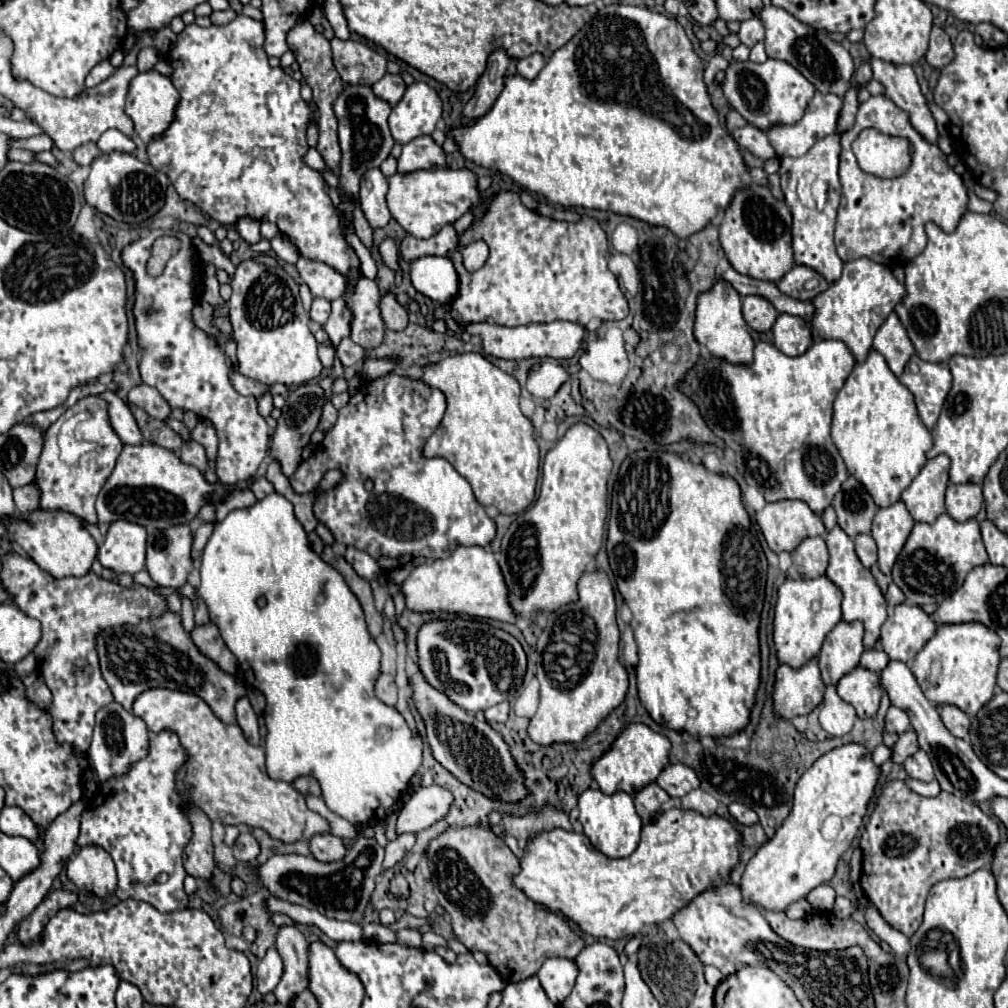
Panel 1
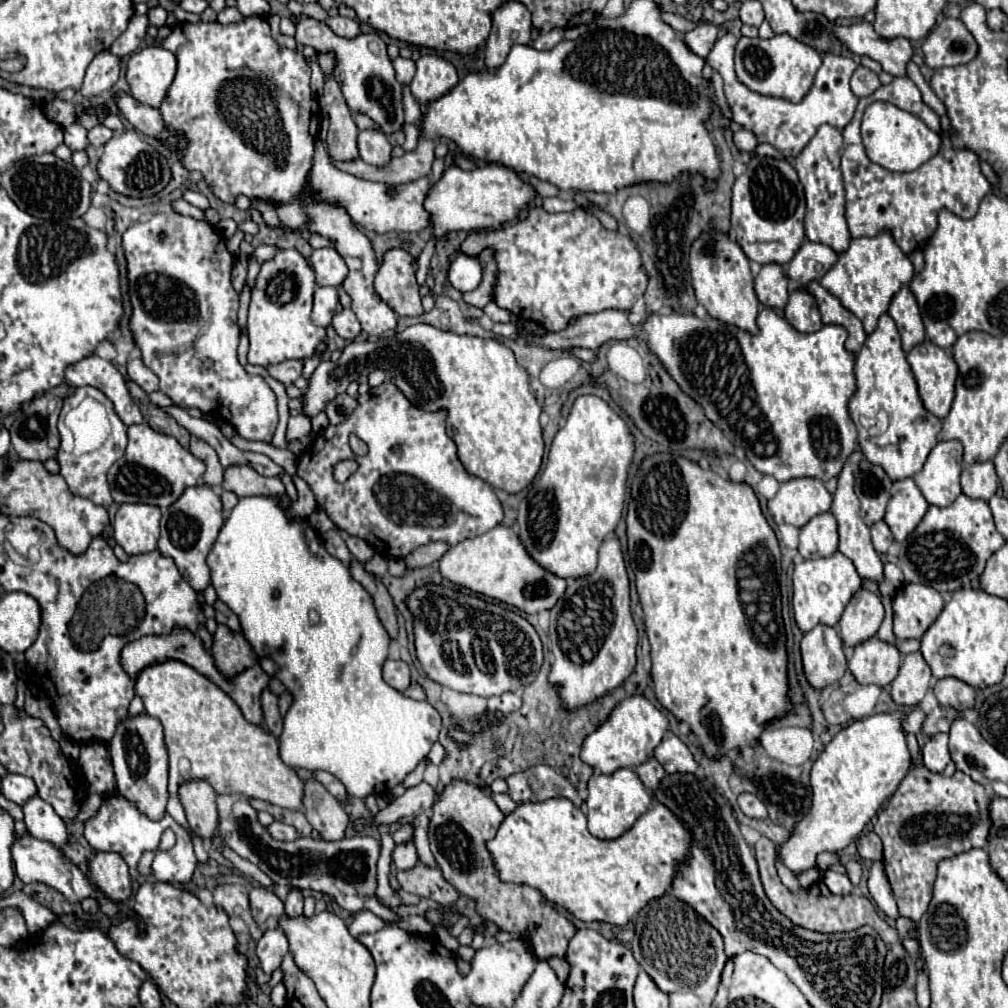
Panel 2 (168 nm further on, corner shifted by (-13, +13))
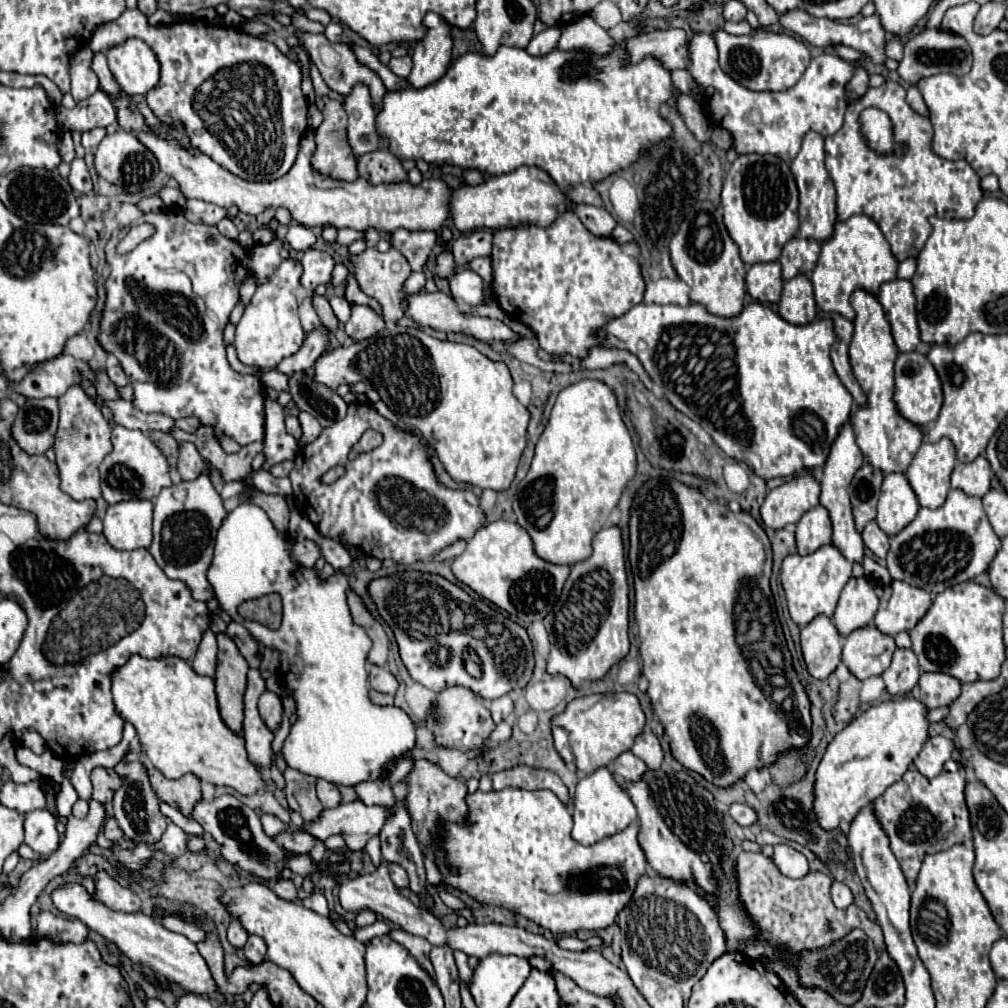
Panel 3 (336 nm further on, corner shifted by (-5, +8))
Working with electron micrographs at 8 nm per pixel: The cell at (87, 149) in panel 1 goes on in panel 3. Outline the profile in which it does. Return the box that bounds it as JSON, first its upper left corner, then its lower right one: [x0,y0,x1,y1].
[82,127,108,149]

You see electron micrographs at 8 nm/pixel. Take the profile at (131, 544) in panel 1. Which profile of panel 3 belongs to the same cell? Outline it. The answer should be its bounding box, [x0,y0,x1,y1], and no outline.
[104,501,152,551]

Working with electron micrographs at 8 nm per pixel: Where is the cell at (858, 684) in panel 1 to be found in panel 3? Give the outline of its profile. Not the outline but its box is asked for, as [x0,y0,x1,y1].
[842,625,896,681]

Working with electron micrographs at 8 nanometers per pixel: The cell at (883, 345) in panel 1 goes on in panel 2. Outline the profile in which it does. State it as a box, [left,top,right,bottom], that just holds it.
[888,286,926,352]

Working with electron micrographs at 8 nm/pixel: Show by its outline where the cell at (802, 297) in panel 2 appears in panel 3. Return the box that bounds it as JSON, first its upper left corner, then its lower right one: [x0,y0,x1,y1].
[778,275,816,323]

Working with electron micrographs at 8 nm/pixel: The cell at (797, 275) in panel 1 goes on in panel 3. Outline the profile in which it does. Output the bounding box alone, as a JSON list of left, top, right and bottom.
[780,237,820,281]

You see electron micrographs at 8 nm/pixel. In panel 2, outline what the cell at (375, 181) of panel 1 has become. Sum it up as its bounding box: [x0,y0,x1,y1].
[358,130,392,166]

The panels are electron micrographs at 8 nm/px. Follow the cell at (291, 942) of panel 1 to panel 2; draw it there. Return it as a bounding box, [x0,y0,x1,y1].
[284,888,304,916]

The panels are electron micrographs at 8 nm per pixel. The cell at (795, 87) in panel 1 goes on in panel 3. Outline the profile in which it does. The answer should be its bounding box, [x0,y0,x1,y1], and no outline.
[714,29,810,91]

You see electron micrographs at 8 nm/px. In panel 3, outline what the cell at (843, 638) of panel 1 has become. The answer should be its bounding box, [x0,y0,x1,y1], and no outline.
[834,579,878,637]

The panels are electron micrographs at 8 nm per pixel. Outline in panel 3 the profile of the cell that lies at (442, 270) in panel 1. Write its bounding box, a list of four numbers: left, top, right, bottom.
[450,269,486,305]

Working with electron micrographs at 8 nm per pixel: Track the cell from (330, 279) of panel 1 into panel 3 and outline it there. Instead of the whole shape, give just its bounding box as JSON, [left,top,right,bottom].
[300,249,334,291]

